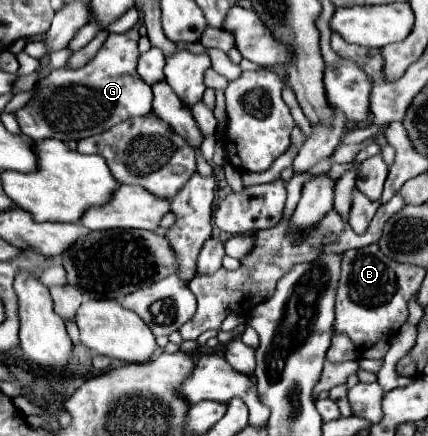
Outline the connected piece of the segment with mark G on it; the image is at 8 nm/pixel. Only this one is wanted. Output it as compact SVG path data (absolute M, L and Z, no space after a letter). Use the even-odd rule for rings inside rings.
M138 26L126 34L108 34L98 54L86 66L78 70L68 66L52 70L52 74L40 82L30 104L16 112L22 134L34 140L58 138L64 142L78 142L82 138L110 130L128 118L152 112L152 90L144 80L140 80L140 74L136 72L138 38ZM24 114L30 114L34 124L24 124Z

